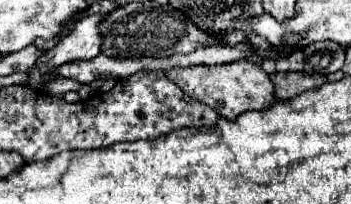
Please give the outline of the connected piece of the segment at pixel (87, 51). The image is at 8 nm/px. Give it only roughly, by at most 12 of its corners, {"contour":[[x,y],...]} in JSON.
{"contour":[[102,16],[82,18],[70,36],[36,60],[46,74],[100,54]]}

